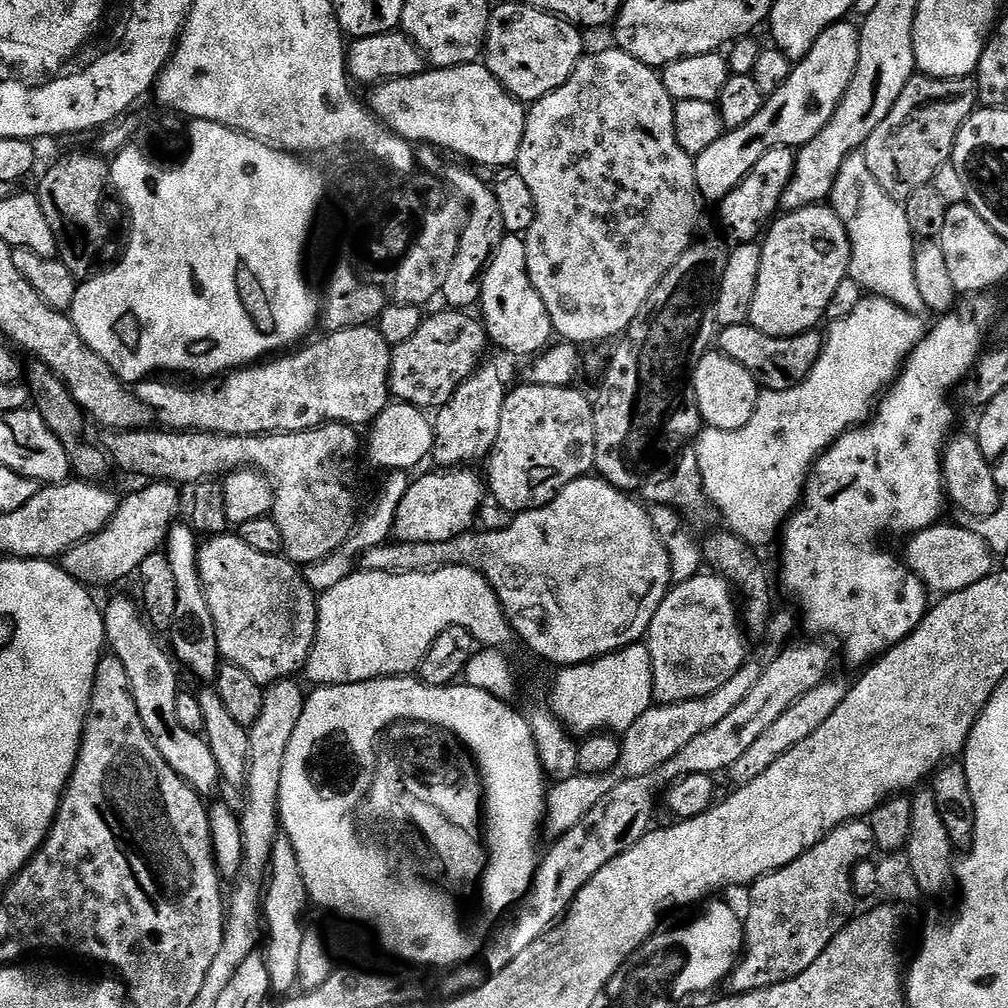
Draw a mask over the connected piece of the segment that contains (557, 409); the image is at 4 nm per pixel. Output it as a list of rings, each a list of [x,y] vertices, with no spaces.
[[[521,382],[505,395],[498,442],[486,461],[486,488],[508,514],[546,506],[570,482],[593,471],[596,410],[593,401],[578,389]]]

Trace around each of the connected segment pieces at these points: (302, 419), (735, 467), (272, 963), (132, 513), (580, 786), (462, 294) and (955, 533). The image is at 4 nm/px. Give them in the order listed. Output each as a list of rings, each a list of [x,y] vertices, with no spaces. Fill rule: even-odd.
[[[369,326],[363,328],[342,329],[321,335],[317,344],[309,348],[301,347],[291,354],[281,355],[279,358],[269,359],[267,362],[257,363],[255,366],[233,370],[219,381],[220,385],[215,388],[215,383],[208,382],[205,388],[183,388],[180,384],[167,384],[164,378],[149,378],[139,385],[138,395],[140,400],[148,407],[149,413],[154,417],[161,429],[169,432],[212,432],[216,436],[276,436],[280,432],[305,432],[311,428],[321,428],[324,424],[350,424],[353,426],[371,425],[382,414],[385,407],[390,403],[390,362],[392,361],[392,348],[382,338],[379,327]]]
[[[865,295],[858,302],[858,306],[854,306],[854,310],[850,310],[850,314],[841,320],[831,321],[827,326],[828,332],[824,336],[824,349],[818,358],[818,362],[810,370],[810,374],[798,386],[794,386],[790,390],[782,390],[781,392],[761,391],[754,414],[750,418],[750,422],[746,422],[744,428],[739,428],[733,432],[726,430],[718,430],[717,428],[705,427],[700,435],[695,437],[694,451],[698,458],[698,466],[702,470],[702,482],[704,483],[704,493],[707,494],[711,507],[720,511],[720,516],[725,520],[727,531],[734,533],[735,536],[741,536],[751,544],[753,548],[763,549],[763,544],[768,544],[772,540],[772,535],[779,533],[784,525],[788,523],[789,516],[800,507],[804,494],[804,483],[808,480],[808,473],[811,472],[813,464],[833,442],[842,434],[846,434],[852,428],[858,428],[871,417],[882,393],[891,388],[899,376],[904,361],[908,359],[908,355],[918,346],[918,342],[924,336],[926,331],[925,324],[920,322],[921,317],[914,312],[907,312],[902,306],[898,306],[894,302],[890,302],[881,296]]]
[[[277,834],[274,838],[272,862],[268,865],[266,887],[262,897],[262,920],[266,925],[266,943],[263,945],[265,948],[262,948],[262,955],[266,962],[266,970],[270,974],[273,993],[288,994],[297,987],[300,978],[298,957],[302,951],[302,938],[306,931],[304,907],[309,907],[309,904],[308,892],[304,889],[304,879],[298,870],[298,860],[290,838],[284,834]]]
[[[148,482],[145,485],[141,492],[132,492],[121,499],[119,510],[102,531],[64,553],[62,567],[66,574],[85,586],[116,584],[127,576],[135,577],[142,562],[165,547],[168,531],[177,519],[181,489],[171,482]]]
[[[777,611],[773,615],[772,621],[768,624],[768,631],[762,637],[760,649],[756,653],[749,655],[744,661],[744,665],[718,690],[714,690],[705,696],[699,696],[693,700],[683,700],[677,704],[656,704],[642,714],[640,718],[621,737],[621,754],[619,762],[611,772],[605,774],[581,774],[577,773],[570,779],[557,781],[549,791],[548,810],[545,817],[544,830],[552,840],[560,839],[566,833],[578,826],[582,819],[590,814],[600,803],[602,798],[614,790],[614,786],[620,784],[622,780],[630,777],[644,777],[652,773],[658,766],[664,765],[674,755],[678,754],[683,747],[690,743],[703,731],[713,726],[718,726],[722,718],[727,718],[731,712],[745,700],[746,694],[750,694],[750,689],[758,683],[758,678],[766,674],[766,666],[782,654],[784,647],[793,639],[792,631],[795,630],[798,620],[788,612]]]
[[[452,164],[442,173],[442,180],[451,191],[466,205],[464,229],[458,242],[458,252],[454,254],[454,262],[450,262],[450,274],[446,274],[446,282],[442,293],[447,307],[452,310],[472,310],[480,303],[480,282],[484,270],[497,246],[504,241],[506,235],[502,222],[502,210],[498,210],[498,198],[492,192],[491,183],[487,179],[475,176],[473,169],[459,168]]]
[[[937,522],[931,528],[911,533],[906,540],[908,545],[902,551],[902,559],[907,564],[908,571],[922,580],[925,588],[936,594],[966,590],[966,586],[982,582],[982,578],[992,575],[994,571],[994,553],[986,546],[986,542],[982,542],[975,530],[944,523]]]

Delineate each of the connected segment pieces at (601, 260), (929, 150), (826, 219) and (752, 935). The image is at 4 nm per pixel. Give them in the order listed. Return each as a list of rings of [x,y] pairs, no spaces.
[[[615,46],[604,48],[601,52],[591,52],[581,56],[574,74],[570,74],[570,78],[566,78],[566,82],[558,86],[558,90],[546,94],[527,109],[526,126],[514,165],[518,174],[522,174],[526,186],[530,186],[530,194],[534,194],[536,207],[534,222],[523,237],[528,277],[534,290],[538,290],[538,298],[542,298],[546,306],[546,314],[550,314],[553,333],[561,341],[577,346],[596,344],[599,340],[608,340],[611,336],[616,338],[628,331],[629,325],[637,317],[638,310],[645,304],[654,286],[673,268],[674,262],[681,257],[682,252],[691,247],[698,220],[699,202],[696,190],[696,162],[686,154],[686,150],[682,150],[682,146],[678,146],[678,138],[674,134],[676,101],[666,90],[661,73],[638,62],[638,58]]]
[[[923,74],[913,76],[910,82],[906,82],[906,90],[902,90],[898,102],[894,102],[894,110],[886,114],[884,121],[874,129],[874,134],[870,134],[862,149],[866,166],[870,166],[870,174],[874,174],[878,186],[882,186],[882,190],[886,190],[886,194],[890,194],[890,198],[897,202],[907,200],[910,194],[914,194],[914,190],[929,187],[935,181],[938,170],[951,161],[958,134],[977,108],[978,89],[975,79],[951,80]]]
[[[811,204],[809,208],[803,208],[797,212],[784,212],[779,218],[773,219],[760,244],[758,286],[754,290],[754,302],[750,302],[750,314],[748,315],[747,323],[767,336],[797,336],[799,332],[813,331],[813,329],[817,327],[816,323],[818,323],[820,319],[822,321],[825,319],[828,307],[830,306],[830,298],[834,298],[834,290],[838,290],[838,286],[848,276],[848,259],[851,256],[852,251],[850,250],[850,242],[846,234],[846,226],[842,226],[842,218],[838,218],[838,214],[830,206]]]
[[[867,819],[847,820],[833,830],[825,840],[817,842],[809,852],[803,852],[794,862],[782,866],[776,872],[758,878],[750,885],[752,892],[748,896],[748,916],[744,920],[744,951],[736,969],[728,977],[726,984],[733,993],[753,992],[774,986],[778,982],[786,982],[802,970],[810,970],[818,958],[822,958],[822,950],[834,942],[849,920],[857,915],[858,897],[852,888],[852,869],[869,859],[871,852],[877,851],[876,839],[871,823]]]

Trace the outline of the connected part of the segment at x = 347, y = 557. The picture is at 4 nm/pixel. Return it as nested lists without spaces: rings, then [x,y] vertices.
[[[393,471],[387,478],[389,480],[385,482],[384,489],[377,494],[372,509],[365,516],[363,513],[362,519],[357,523],[356,529],[348,535],[346,542],[342,542],[342,546],[338,546],[338,550],[334,550],[332,555],[324,560],[319,560],[316,564],[303,565],[304,581],[312,587],[313,592],[319,594],[334,590],[338,582],[342,582],[347,576],[357,571],[358,562],[365,554],[393,539],[398,506],[402,503],[402,498],[406,498],[410,480],[403,471]]]

